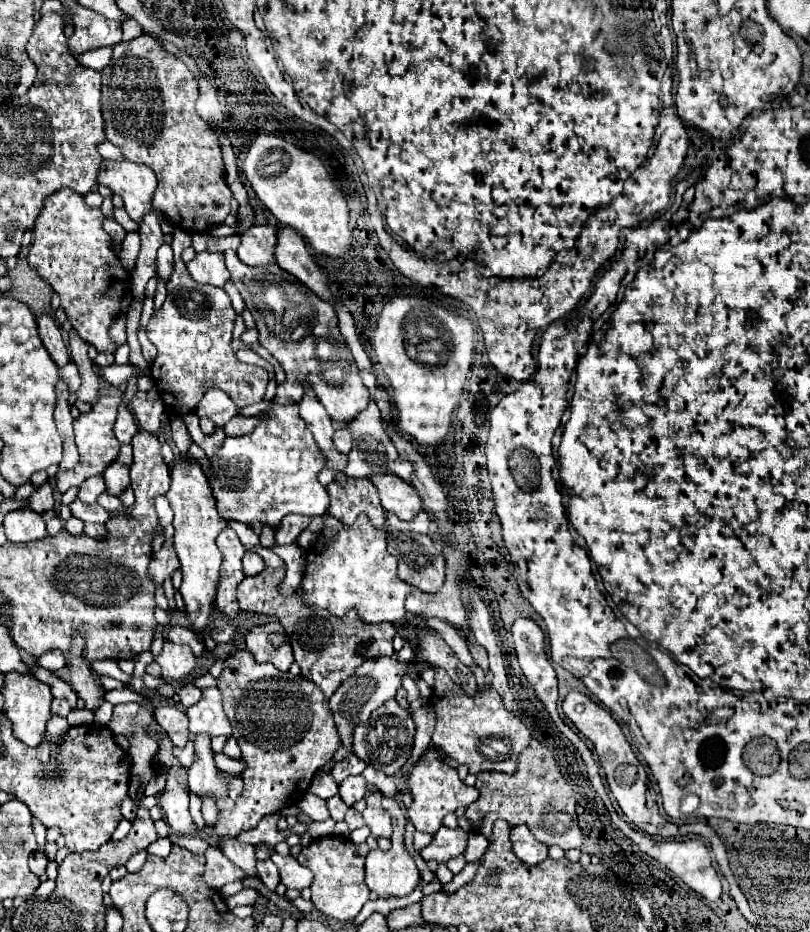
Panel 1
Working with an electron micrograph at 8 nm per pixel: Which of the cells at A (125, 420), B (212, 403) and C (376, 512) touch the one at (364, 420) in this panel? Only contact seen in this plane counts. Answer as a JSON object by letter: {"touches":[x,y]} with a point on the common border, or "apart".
{"A":"apart","B":"apart","C":{"touches":[357,477]}}

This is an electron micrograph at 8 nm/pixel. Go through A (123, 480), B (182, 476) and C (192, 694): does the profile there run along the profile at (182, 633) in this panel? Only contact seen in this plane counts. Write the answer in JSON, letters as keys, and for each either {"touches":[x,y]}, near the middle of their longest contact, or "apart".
{"A":"apart","B":{"touches":[195,630]},"C":"apart"}

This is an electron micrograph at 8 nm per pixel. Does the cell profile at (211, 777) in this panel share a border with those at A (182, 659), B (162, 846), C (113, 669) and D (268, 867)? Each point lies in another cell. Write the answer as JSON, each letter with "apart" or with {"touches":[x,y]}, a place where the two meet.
{"A":"apart","B":"apart","C":"apart","D":"apart"}

